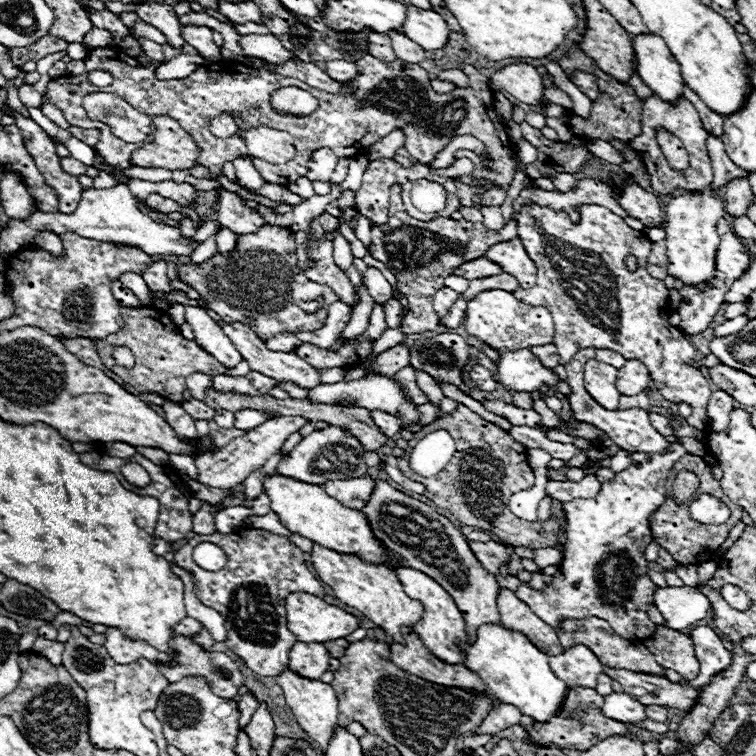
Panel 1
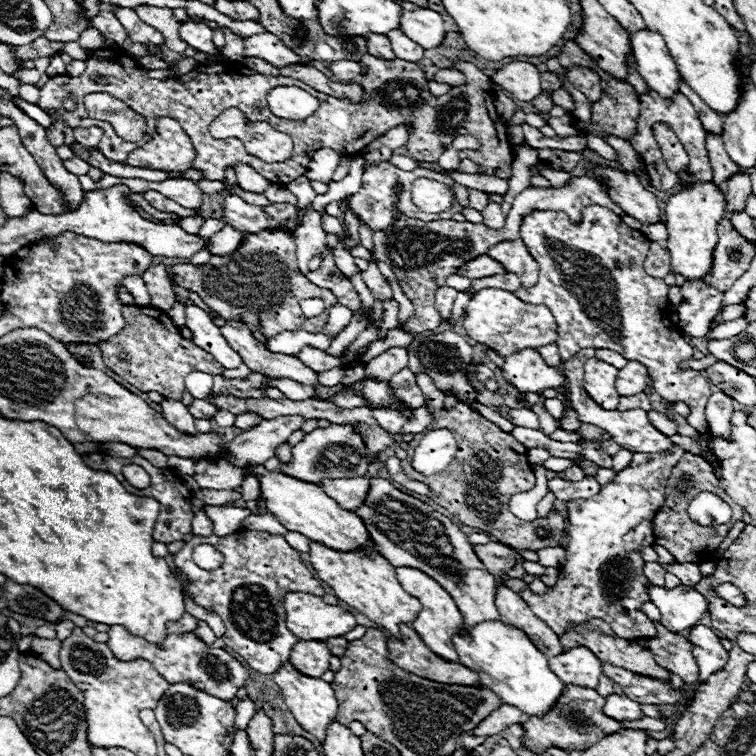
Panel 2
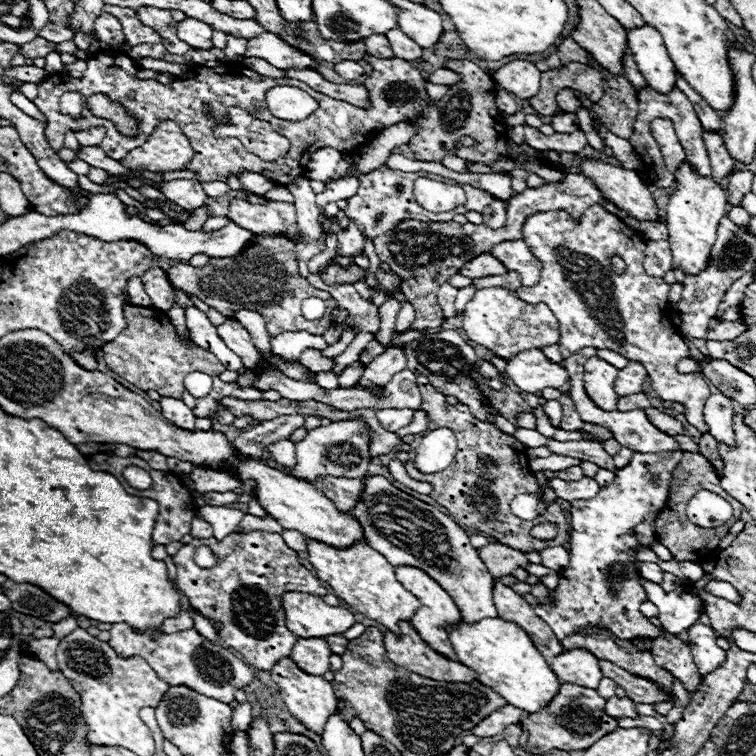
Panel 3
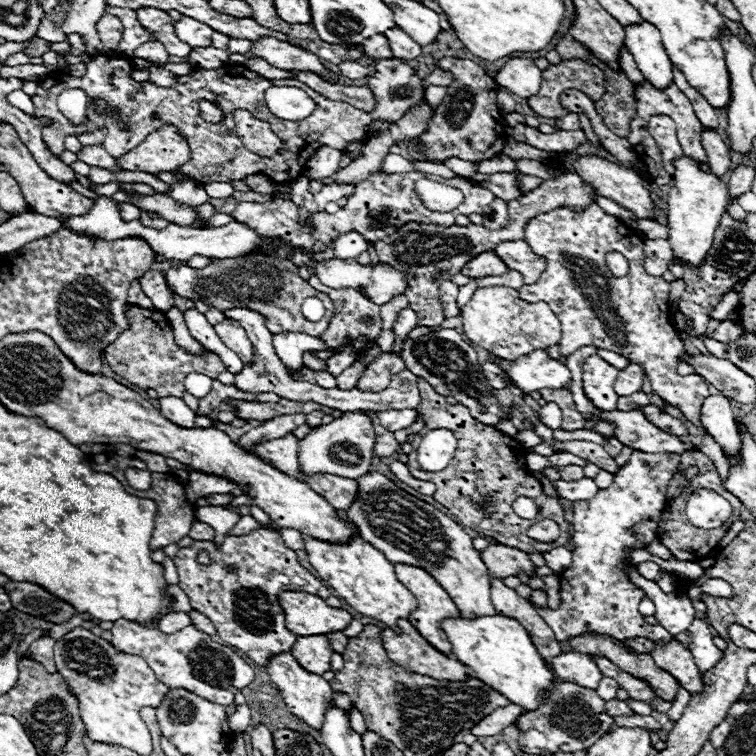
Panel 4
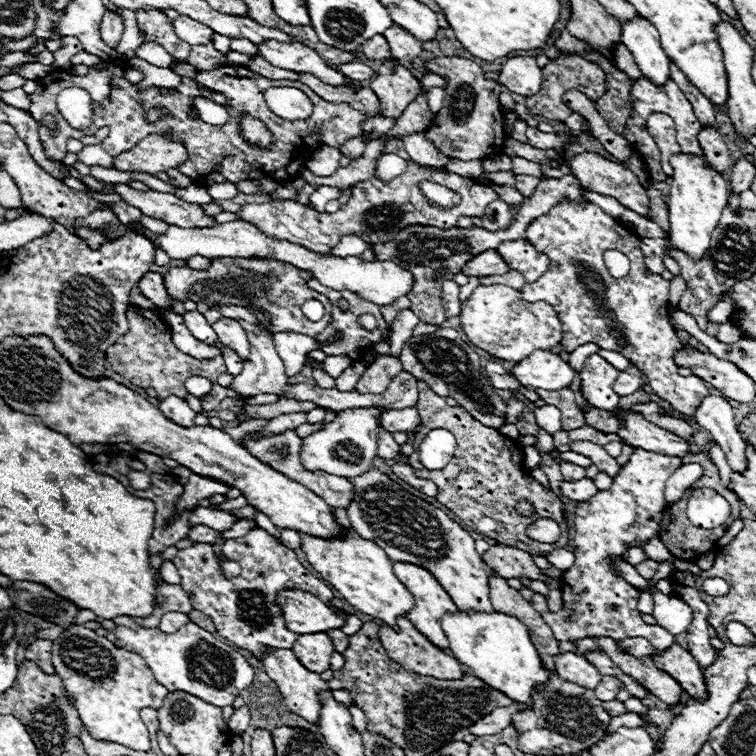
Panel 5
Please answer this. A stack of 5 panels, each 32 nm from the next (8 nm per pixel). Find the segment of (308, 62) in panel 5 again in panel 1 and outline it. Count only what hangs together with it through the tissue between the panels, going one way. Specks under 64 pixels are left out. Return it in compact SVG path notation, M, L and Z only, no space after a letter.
M248 34L248 36L240 36L238 40L242 52L246 56L254 56L254 58L262 58L262 60L270 60L274 64L286 62L290 58L294 58L292 52L288 52L280 40L272 34L268 36L258 36L258 34Z

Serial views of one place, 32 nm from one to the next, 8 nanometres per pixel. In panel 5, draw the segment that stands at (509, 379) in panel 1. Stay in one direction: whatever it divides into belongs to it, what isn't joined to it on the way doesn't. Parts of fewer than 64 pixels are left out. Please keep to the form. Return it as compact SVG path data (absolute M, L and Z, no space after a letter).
M548 350L532 352L524 360L516 362L510 372L526 390L562 390L568 388L574 378L574 370L568 362Z

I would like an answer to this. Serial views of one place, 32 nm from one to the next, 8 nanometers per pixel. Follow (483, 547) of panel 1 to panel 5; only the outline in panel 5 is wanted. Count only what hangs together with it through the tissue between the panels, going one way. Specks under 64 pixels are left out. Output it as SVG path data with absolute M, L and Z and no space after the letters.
M496 544L496 546L490 546L484 552L482 560L498 576L504 576L504 578L530 578L530 580L544 580L546 582L546 576L532 562L532 556L524 550Z

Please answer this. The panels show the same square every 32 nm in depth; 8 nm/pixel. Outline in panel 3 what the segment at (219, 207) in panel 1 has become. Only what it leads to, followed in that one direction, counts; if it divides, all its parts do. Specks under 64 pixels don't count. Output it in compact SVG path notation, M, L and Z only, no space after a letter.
M230 198L228 202L228 220L240 224L240 228L248 228L254 234L258 232L274 232L286 234L288 238L298 238L296 226L296 210L290 202L268 202L268 204L250 204L240 198Z

